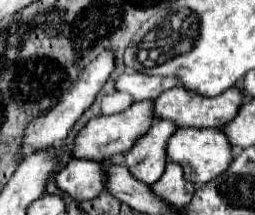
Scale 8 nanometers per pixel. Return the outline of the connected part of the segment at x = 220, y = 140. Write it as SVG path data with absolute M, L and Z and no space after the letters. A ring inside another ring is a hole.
M179 128L167 146L167 156L173 162L179 162L185 170L185 178L195 182L197 186L211 182L213 178L217 178L221 172L225 172L231 162L233 162L233 146L227 140L225 132L221 128Z

